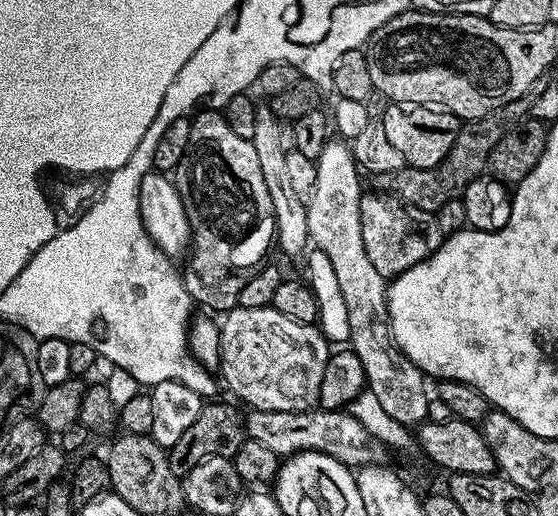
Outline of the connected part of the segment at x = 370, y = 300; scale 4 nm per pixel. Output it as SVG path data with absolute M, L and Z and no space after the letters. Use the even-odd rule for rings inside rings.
M329 140L321 152L321 156L314 159L316 166L316 184L309 199L306 201L307 223L311 233L311 242L314 249L325 252L329 256L329 264L333 264L333 273L337 276L337 284L341 287L341 296L345 299L345 308L349 311L349 346L361 364L364 365L366 389L377 396L378 402L385 408L386 414L393 416L399 424L411 428L422 423L427 416L428 383L425 381L423 371L414 366L395 343L395 337L391 331L389 320L389 308L387 307L388 279L373 268L369 256L365 252L365 240L361 240L361 200L365 193L365 187L359 183L361 167L355 160L352 147L343 140Z

